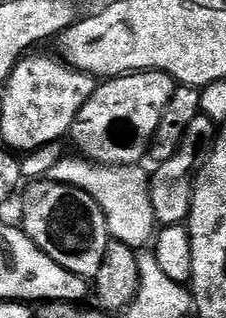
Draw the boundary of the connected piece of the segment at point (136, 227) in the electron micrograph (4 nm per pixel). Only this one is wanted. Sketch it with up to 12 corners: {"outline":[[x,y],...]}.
{"outline":[[79,156],[49,171],[100,206],[110,237],[148,249],[157,223],[137,166]]}

